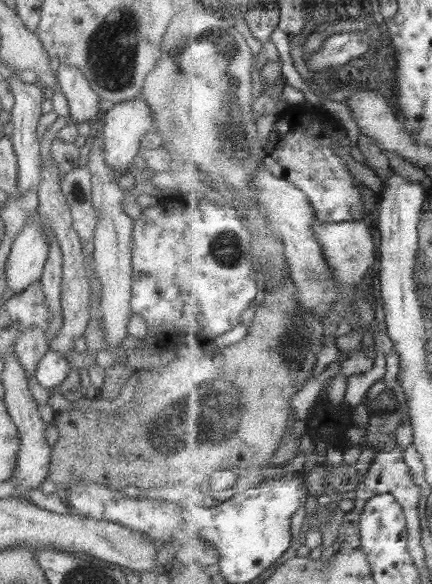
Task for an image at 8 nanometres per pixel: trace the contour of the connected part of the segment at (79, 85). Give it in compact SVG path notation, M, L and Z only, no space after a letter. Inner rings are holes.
M59 63L55 71L60 93L67 100L68 116L73 122L95 124L100 99L91 90L87 78L74 66Z

